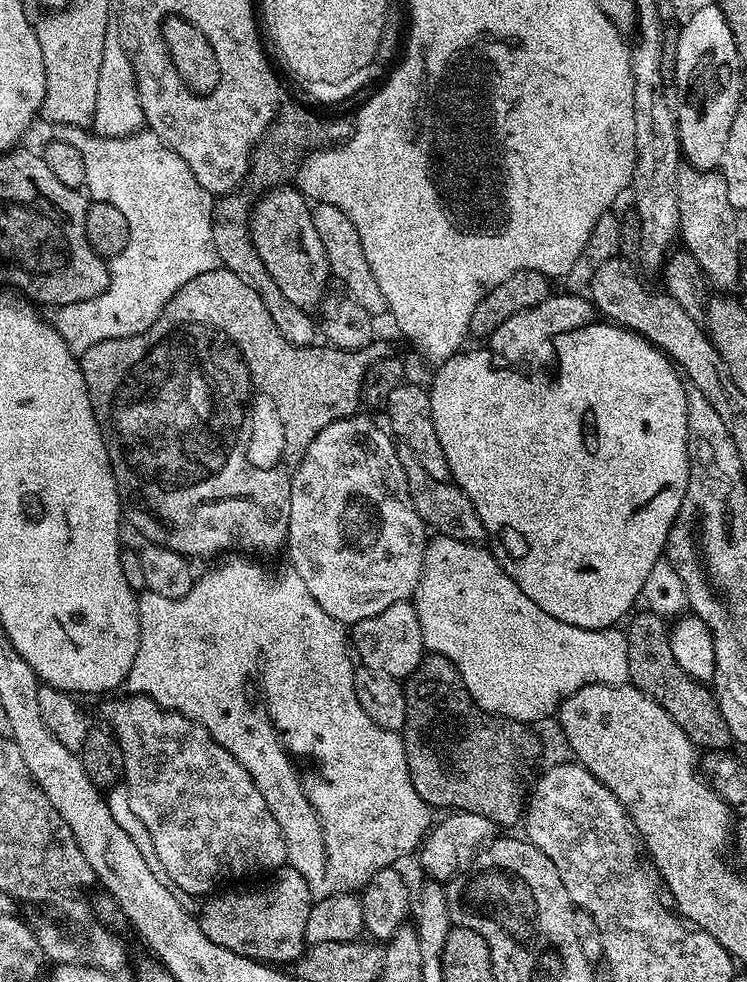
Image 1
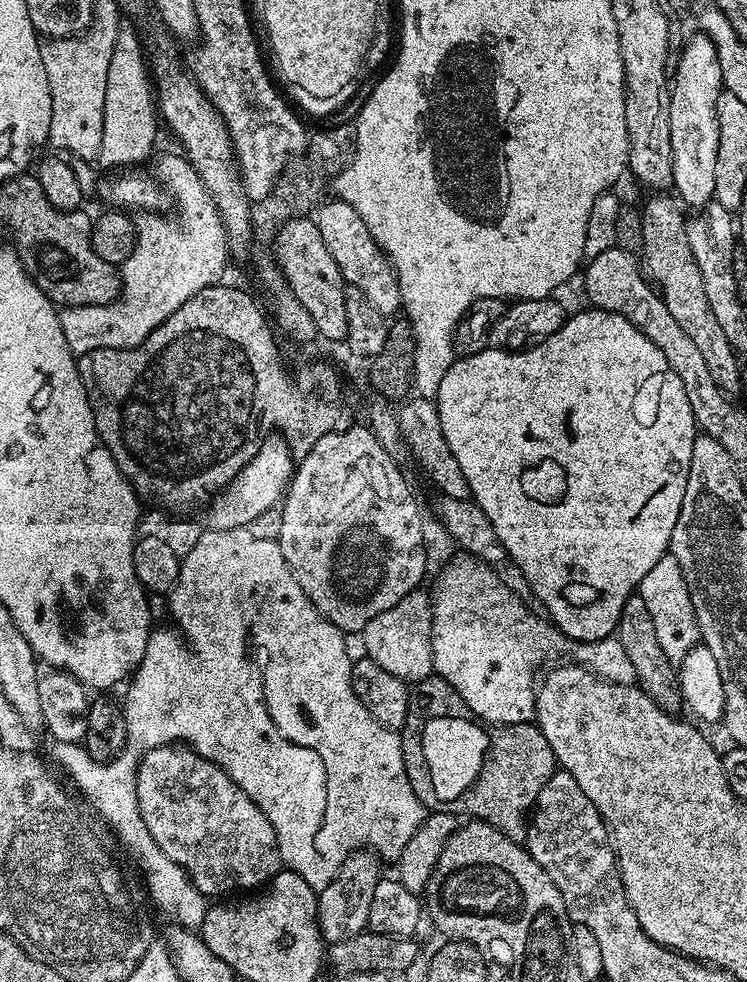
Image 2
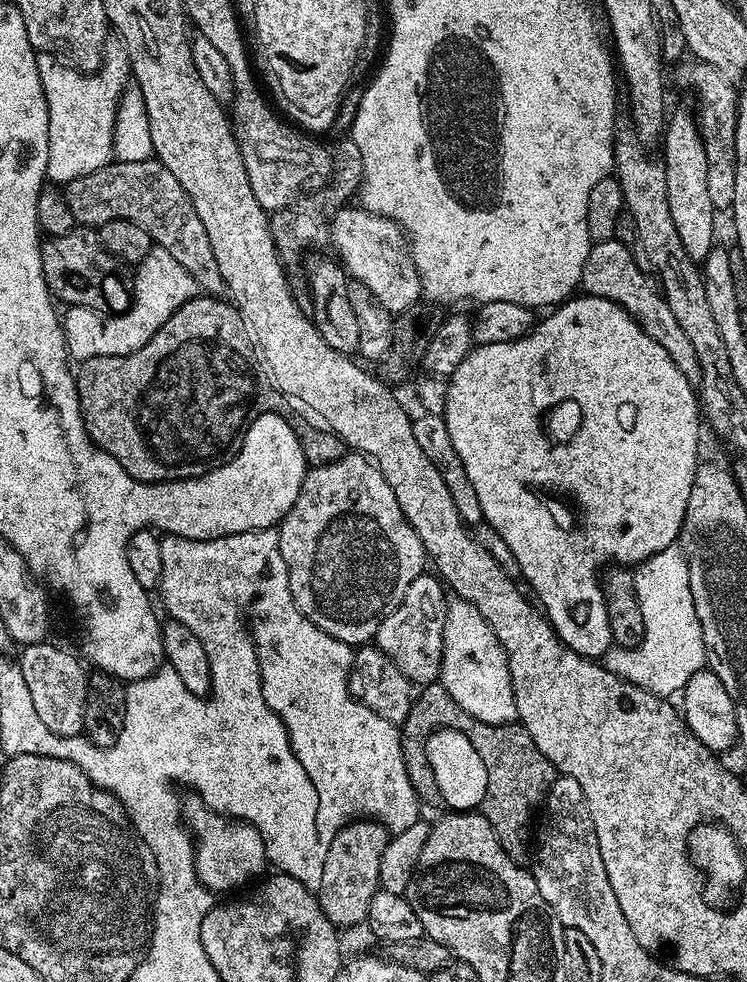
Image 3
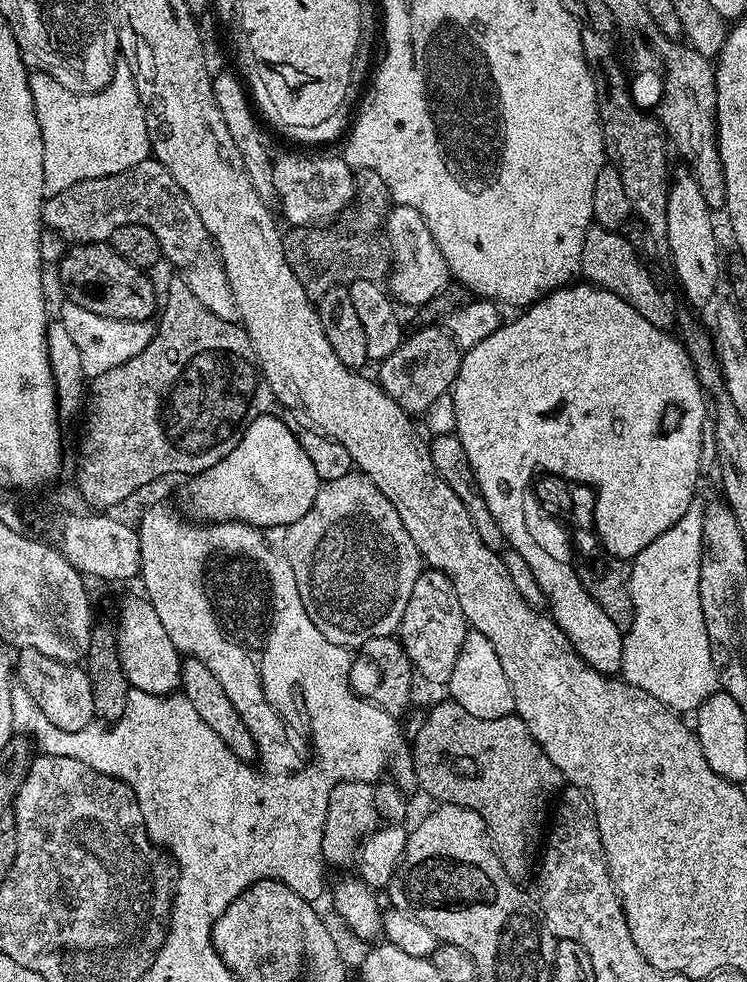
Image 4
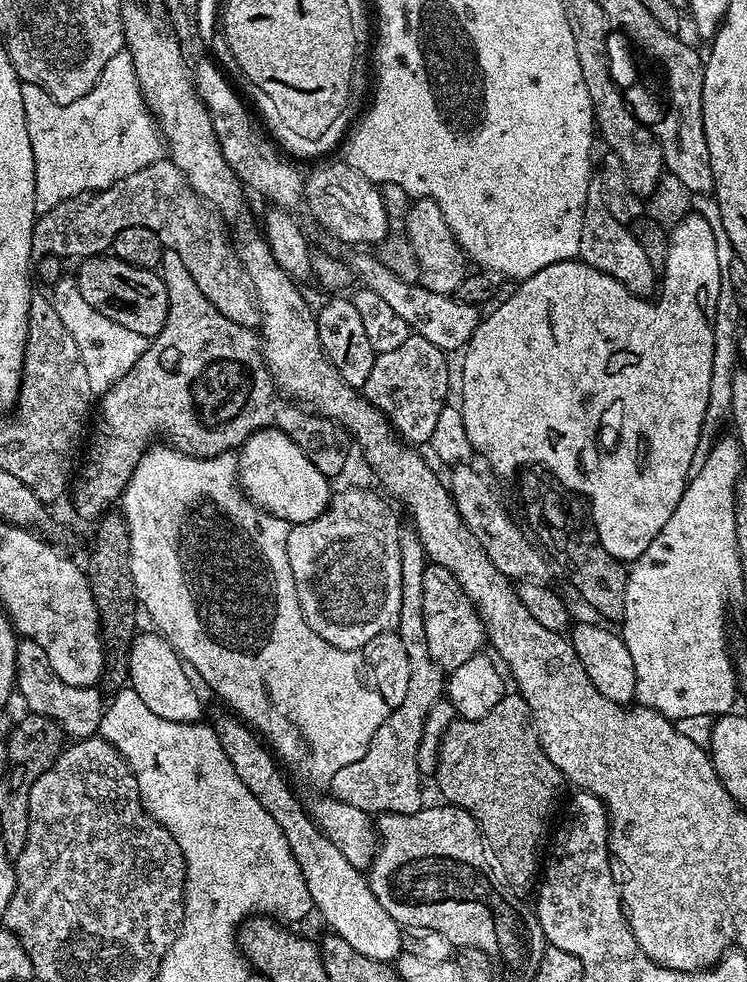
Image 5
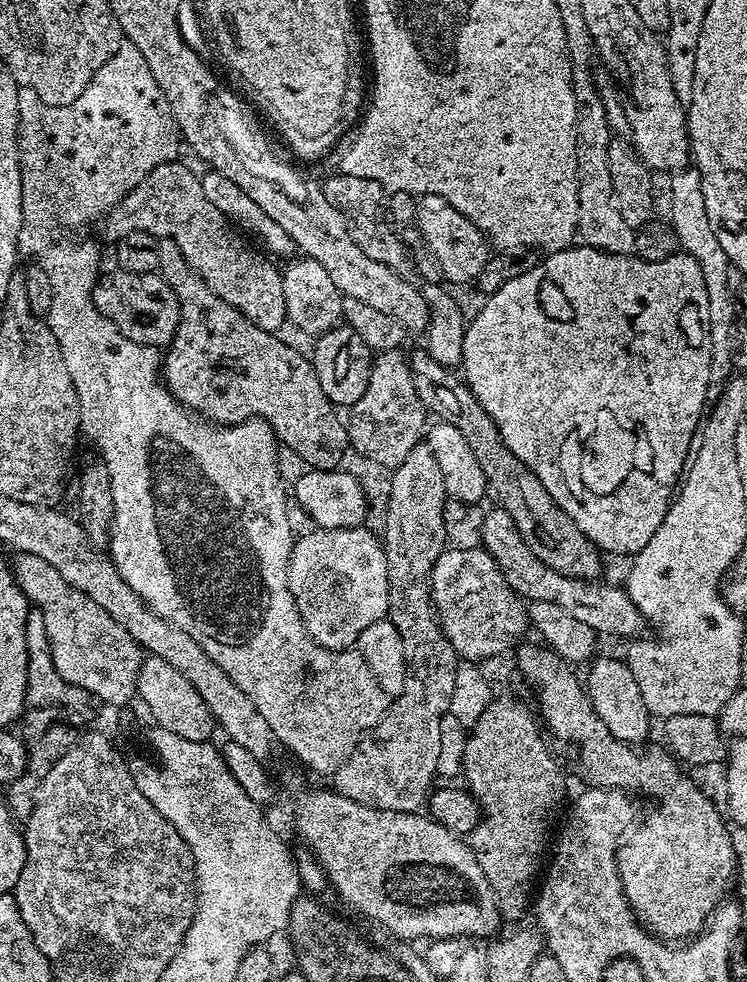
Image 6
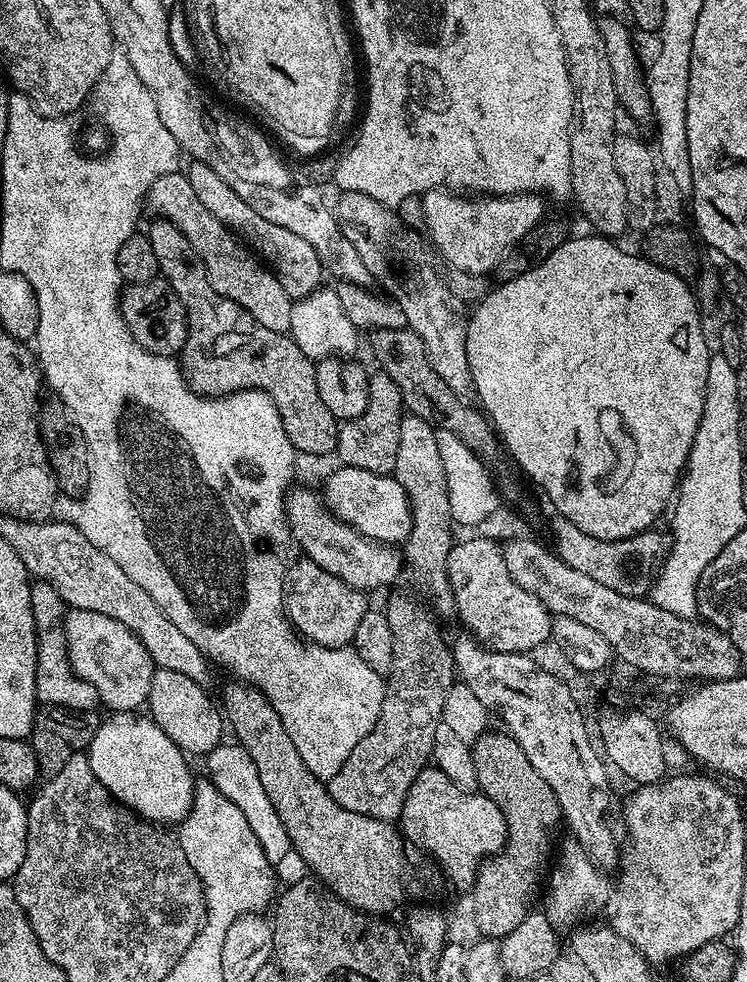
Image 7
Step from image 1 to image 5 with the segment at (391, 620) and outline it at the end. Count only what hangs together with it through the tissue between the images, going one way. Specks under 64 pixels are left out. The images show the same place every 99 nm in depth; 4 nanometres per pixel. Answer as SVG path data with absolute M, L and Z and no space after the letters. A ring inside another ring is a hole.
M429 563L422 578L422 610L424 611L424 625L426 626L426 646L430 658L445 673L450 674L462 662L470 662L485 647L484 624L476 608L466 598L462 586L441 564Z

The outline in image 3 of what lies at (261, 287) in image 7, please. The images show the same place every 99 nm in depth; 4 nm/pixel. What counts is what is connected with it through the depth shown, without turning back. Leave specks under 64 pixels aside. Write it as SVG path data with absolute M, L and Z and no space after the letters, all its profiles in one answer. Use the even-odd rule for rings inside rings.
M153 158L142 162L122 162L116 160L113 163L102 166L85 176L79 176L71 180L63 189L64 204L77 225L98 230L106 222L125 220L126 222L138 222L146 234L150 234L153 245L165 248L171 258L180 262L182 266L196 280L196 287L201 293L217 298L225 295L224 279L218 270L218 262L214 262L214 250L210 250L210 238L206 238L206 226L202 226L202 218L194 210L186 190L162 166L159 160Z

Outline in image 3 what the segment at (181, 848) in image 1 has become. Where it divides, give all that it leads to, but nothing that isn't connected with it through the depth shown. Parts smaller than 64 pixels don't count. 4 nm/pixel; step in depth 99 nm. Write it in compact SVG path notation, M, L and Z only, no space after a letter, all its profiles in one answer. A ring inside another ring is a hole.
M199 798L191 799L183 801L182 816L194 837L196 876L204 883L204 887L213 894L219 894L219 892L228 892L231 888L243 889L257 878L263 877L264 868L267 869L269 863L260 831L252 824L213 812Z

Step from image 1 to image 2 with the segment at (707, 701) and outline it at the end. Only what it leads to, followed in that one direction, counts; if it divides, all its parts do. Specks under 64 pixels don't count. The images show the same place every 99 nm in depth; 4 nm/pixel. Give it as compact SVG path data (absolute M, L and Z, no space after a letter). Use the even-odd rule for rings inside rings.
M633 594L626 598L622 606L622 612L616 623L614 633L616 640L622 642L622 650L626 650L626 658L634 662L634 674L636 684L658 705L664 712L679 713L682 708L680 698L680 685L678 672L666 658L662 646L658 646L658 634L656 633L656 618L646 610L646 602L643 595Z

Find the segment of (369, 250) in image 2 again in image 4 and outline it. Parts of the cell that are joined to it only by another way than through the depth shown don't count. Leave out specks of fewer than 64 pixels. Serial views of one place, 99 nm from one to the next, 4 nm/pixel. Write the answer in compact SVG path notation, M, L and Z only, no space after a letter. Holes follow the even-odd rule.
M396 204L389 211L382 232L394 257L390 264L390 275L386 280L386 288L393 301L413 306L430 302L430 298L434 298L438 290L448 285L450 273L440 253L440 247L434 242L422 214L418 214L414 206Z

